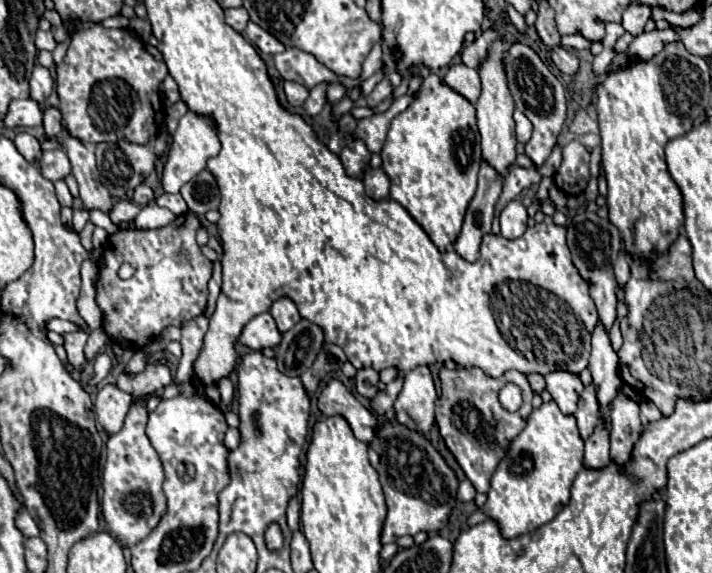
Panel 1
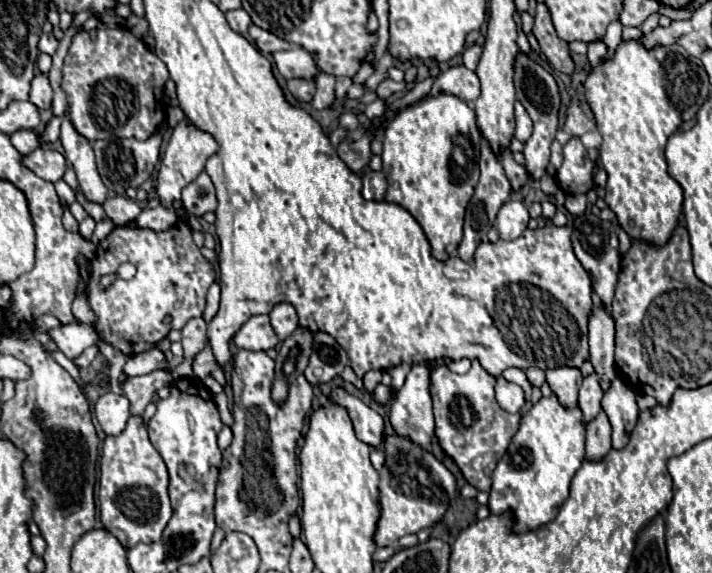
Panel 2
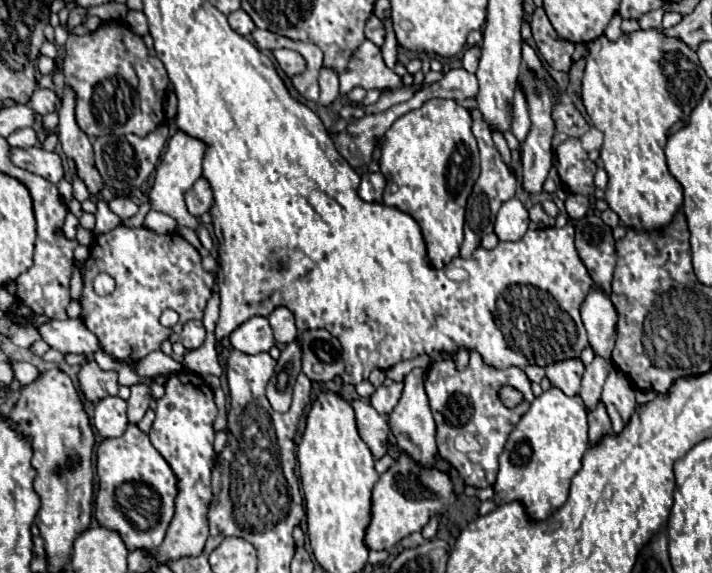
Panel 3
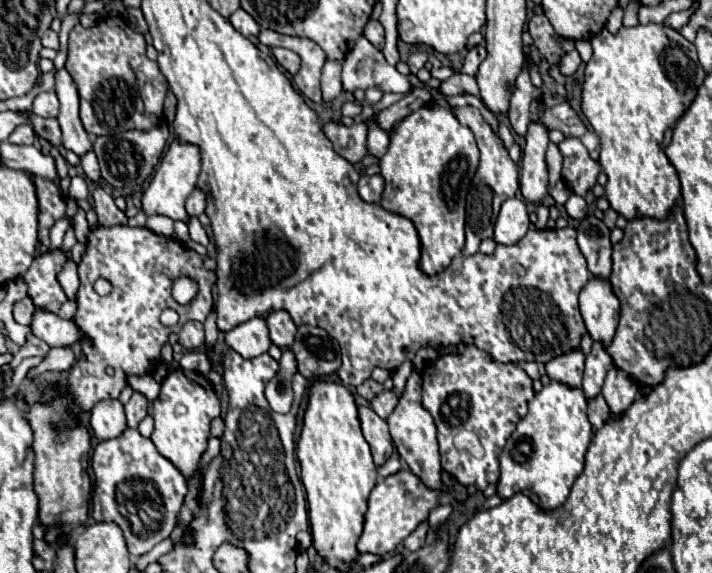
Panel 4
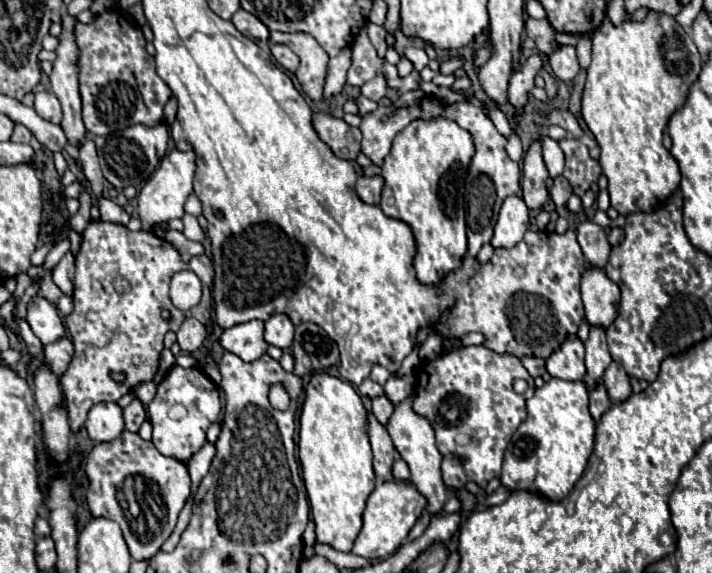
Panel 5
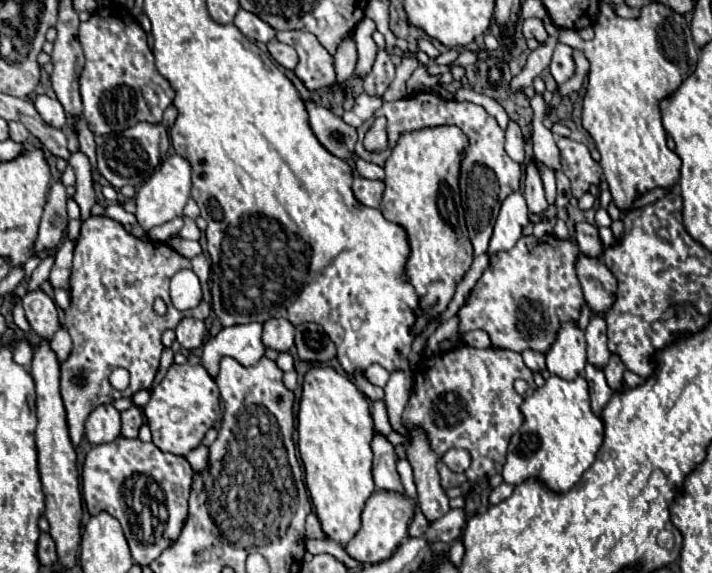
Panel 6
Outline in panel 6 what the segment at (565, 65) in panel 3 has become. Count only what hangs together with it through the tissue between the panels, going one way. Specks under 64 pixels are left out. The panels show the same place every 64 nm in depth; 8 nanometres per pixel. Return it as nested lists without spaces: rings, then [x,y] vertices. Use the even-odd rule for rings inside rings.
[[[530,18],[530,20],[524,20],[522,22],[522,34],[526,36],[526,38],[536,38],[538,40],[538,44],[544,44],[546,42],[546,38],[548,38],[548,34],[546,34],[546,28],[544,28],[544,24],[542,24],[542,20],[538,20],[538,18]]]

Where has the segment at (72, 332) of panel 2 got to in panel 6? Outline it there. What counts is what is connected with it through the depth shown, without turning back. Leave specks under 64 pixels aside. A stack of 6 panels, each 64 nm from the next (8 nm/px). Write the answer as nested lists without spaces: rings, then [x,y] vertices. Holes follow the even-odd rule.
[[[38,290],[38,292],[26,294],[22,300],[22,306],[24,306],[26,318],[32,326],[32,332],[46,342],[52,340],[52,336],[60,328],[54,300],[48,294],[44,294],[42,290]]]

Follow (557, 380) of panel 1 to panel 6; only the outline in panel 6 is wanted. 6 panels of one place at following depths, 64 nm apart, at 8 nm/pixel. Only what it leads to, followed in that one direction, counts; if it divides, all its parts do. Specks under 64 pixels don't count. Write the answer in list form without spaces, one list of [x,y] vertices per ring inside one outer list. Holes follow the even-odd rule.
[[[564,322],[556,342],[546,354],[546,366],[552,376],[574,380],[586,366],[586,340],[584,332],[574,322]]]

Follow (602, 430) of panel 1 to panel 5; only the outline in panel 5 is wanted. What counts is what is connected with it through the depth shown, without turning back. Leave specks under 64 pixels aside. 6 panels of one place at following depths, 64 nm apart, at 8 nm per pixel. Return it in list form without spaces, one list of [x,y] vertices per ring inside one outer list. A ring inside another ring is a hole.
[[[600,384],[596,390],[590,390],[590,416],[594,422],[600,422],[602,414],[610,408],[610,400],[606,394],[606,388]]]

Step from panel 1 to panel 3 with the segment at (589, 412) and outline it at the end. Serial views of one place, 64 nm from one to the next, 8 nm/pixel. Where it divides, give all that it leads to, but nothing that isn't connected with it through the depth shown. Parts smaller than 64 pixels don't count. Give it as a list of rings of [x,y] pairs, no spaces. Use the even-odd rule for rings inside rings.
[[[596,356],[594,362],[586,368],[586,372],[582,376],[582,390],[580,390],[580,398],[586,406],[586,410],[594,410],[596,404],[600,402],[602,386],[604,386],[604,380],[610,370],[612,370],[612,364],[600,356]]]

